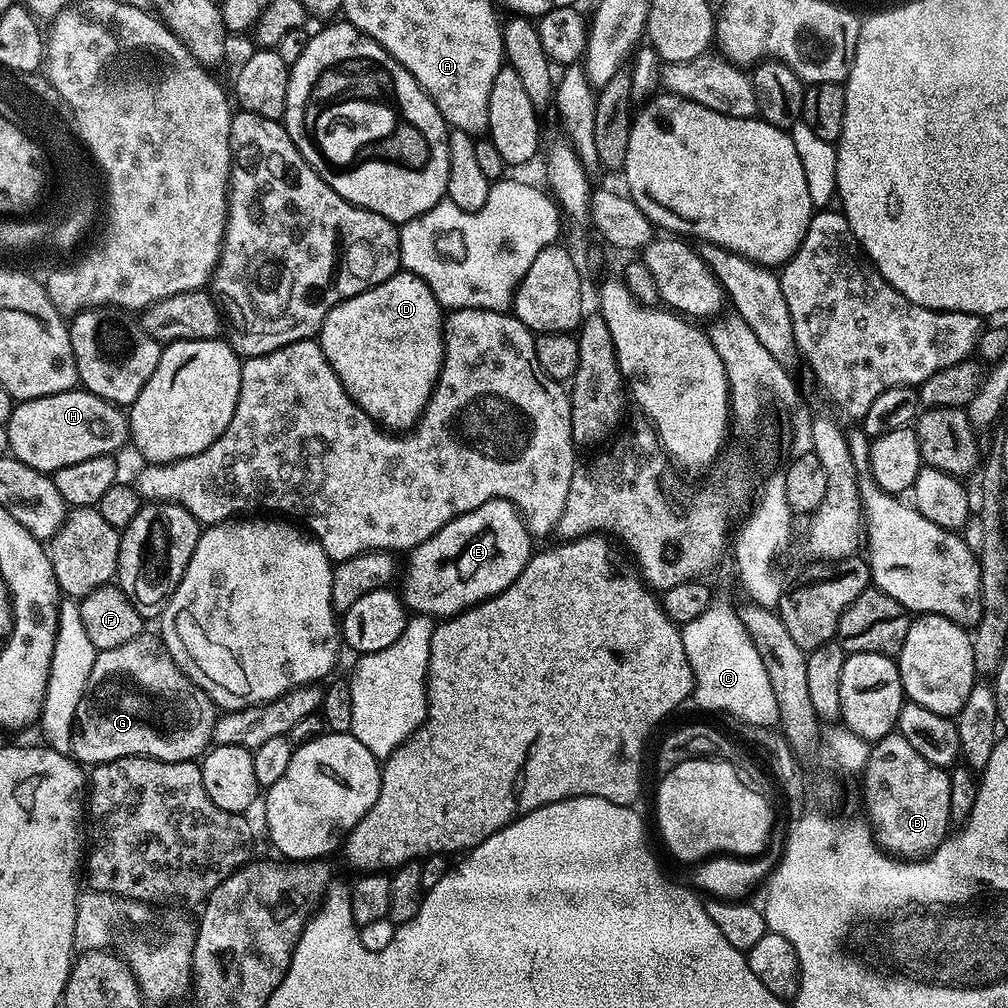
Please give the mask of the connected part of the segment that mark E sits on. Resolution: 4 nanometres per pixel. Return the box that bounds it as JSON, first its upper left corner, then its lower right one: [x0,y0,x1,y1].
[402,500,534,618]

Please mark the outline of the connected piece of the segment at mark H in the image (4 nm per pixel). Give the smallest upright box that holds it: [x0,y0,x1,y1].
[6,390,130,473]

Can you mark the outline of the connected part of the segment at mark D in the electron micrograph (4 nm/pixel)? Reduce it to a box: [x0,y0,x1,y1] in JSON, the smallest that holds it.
[318,270,445,430]

